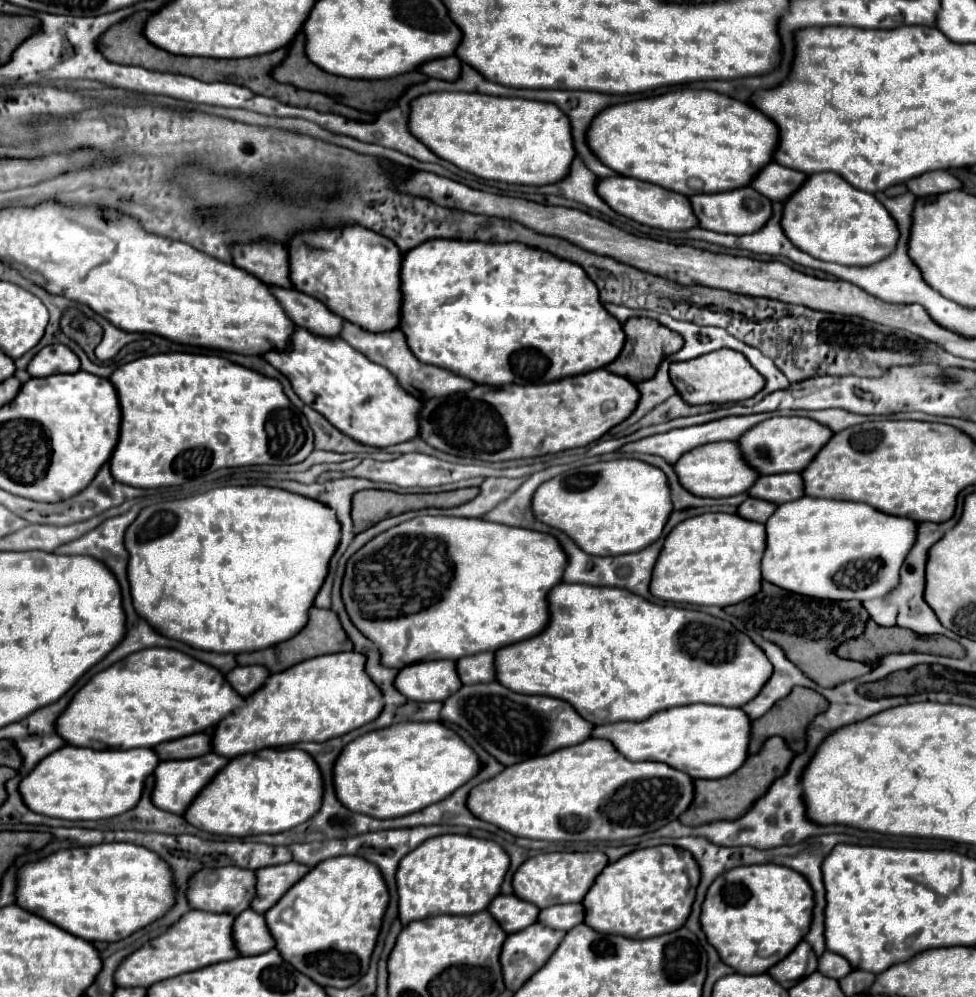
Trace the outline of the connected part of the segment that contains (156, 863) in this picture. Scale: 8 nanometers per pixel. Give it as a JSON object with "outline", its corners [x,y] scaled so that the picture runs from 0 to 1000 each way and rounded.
{"outline":[[[102,846],[57,854],[16,876],[16,908],[88,944],[123,944],[178,908],[170,864],[137,846]]]}

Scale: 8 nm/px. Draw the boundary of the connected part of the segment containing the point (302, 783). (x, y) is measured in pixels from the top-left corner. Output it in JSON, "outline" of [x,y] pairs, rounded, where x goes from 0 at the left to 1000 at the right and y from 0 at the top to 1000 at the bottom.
{"outline":[[[268,751],[240,759],[215,787],[203,797],[203,803],[191,813],[191,823],[199,829],[232,840],[256,840],[262,834],[291,836],[316,823],[330,807],[330,775],[318,755],[297,751]]]}

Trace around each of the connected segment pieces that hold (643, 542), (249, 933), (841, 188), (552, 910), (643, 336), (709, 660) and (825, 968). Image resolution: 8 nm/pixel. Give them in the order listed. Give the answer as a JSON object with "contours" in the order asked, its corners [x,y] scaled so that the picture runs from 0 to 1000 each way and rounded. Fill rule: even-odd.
{"contours":[[[[631,460],[576,474],[547,494],[551,523],[584,537],[600,555],[650,555],[668,547],[689,515],[686,488],[674,468],[654,460]]],[[[258,912],[248,914],[240,922],[238,942],[246,958],[266,958],[281,950],[281,944],[273,932],[270,920]]],[[[836,174],[803,202],[801,228],[805,238],[824,254],[836,260],[867,266],[887,268],[916,254],[922,232],[914,216],[891,194],[875,190],[857,174]]],[[[594,906],[566,908],[555,912],[551,918],[551,926],[566,932],[576,932],[576,934],[582,934],[596,924],[598,924],[598,910]]],[[[645,318],[637,326],[637,330],[641,334],[641,344],[639,344],[635,356],[631,358],[631,362],[627,362],[625,366],[621,366],[621,370],[625,374],[631,374],[635,378],[641,378],[648,384],[652,384],[652,382],[656,384],[656,382],[668,378],[670,372],[672,372],[672,368],[674,368],[674,364],[680,358],[684,358],[684,356],[693,354],[695,350],[699,350],[699,346],[701,346],[699,336],[682,330],[678,324],[674,324],[670,320],[664,320],[664,318]],[[652,362],[654,362],[654,378],[652,378]]],[[[572,585],[561,597],[564,625],[557,631],[557,635],[508,653],[508,675],[510,675],[510,683],[516,689],[537,695],[537,697],[561,697],[561,699],[578,701],[607,727],[621,727],[621,725],[631,725],[631,723],[660,723],[674,713],[695,709],[695,707],[709,707],[709,705],[732,705],[732,707],[742,707],[742,709],[760,709],[760,707],[764,707],[764,703],[770,703],[775,699],[775,695],[781,693],[781,687],[785,687],[785,683],[789,681],[791,667],[789,667],[789,663],[785,663],[785,655],[781,655],[781,651],[777,651],[777,647],[773,647],[773,643],[764,635],[756,633],[750,625],[746,625],[742,621],[730,619],[719,613],[691,609],[691,607],[672,607],[672,605],[666,605],[660,599],[654,599],[652,595],[645,595],[641,591],[629,591],[629,589],[594,591],[594,589],[607,589],[607,587]]],[[[846,954],[842,960],[838,960],[838,974],[842,978],[846,978],[846,980],[863,982],[863,980],[867,980],[873,974],[873,970],[871,970],[871,966],[865,960]]]]}

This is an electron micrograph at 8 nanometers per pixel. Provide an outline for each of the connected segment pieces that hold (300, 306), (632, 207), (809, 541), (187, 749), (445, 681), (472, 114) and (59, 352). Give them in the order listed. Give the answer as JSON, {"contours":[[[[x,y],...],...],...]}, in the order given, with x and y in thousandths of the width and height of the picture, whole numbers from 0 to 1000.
{"contours":[[[[275,286],[279,296],[285,300],[285,304],[291,308],[293,316],[305,326],[316,330],[318,334],[330,336],[330,338],[346,338],[350,330],[350,318],[340,314],[330,302],[307,294],[303,290],[293,288],[281,288]]],[[[623,178],[623,180],[615,180],[613,182],[613,196],[635,216],[664,226],[664,228],[672,228],[672,230],[680,230],[680,232],[707,232],[711,228],[715,228],[715,220],[711,218],[711,212],[707,212],[707,200],[684,192],[680,188],[674,188],[670,184],[662,184],[662,182],[654,182],[654,180],[645,180],[645,178]]],[[[820,498],[807,507],[799,507],[795,515],[785,523],[785,553],[781,559],[781,581],[828,599],[852,601],[852,603],[889,603],[906,599],[912,591],[920,589],[922,569],[936,549],[941,537],[941,525],[928,519],[908,517],[887,505],[871,505],[857,501]]],[[[199,735],[195,739],[186,739],[182,743],[172,743],[164,749],[158,749],[166,763],[170,761],[197,761],[207,759],[217,753],[217,739],[211,735]]],[[[465,663],[418,667],[406,679],[406,691],[422,703],[457,703],[473,689]]],[[[441,93],[441,95],[432,95],[422,103],[422,111],[420,111],[420,129],[424,133],[424,137],[430,137],[432,143],[436,143],[436,147],[441,151],[445,151],[449,157],[465,163],[469,170],[480,172],[488,178],[494,180],[502,180],[502,182],[514,182],[514,184],[527,184],[527,186],[566,186],[572,184],[576,180],[582,178],[584,174],[584,165],[586,159],[590,157],[590,149],[588,149],[588,139],[586,139],[586,125],[584,119],[580,117],[580,113],[576,113],[568,103],[557,103],[557,101],[543,101],[543,99],[518,99],[518,97],[504,97],[504,95],[494,95],[494,93]]],[[[51,346],[41,350],[29,366],[33,378],[49,378],[55,374],[82,372],[82,360],[68,346]]]]}

